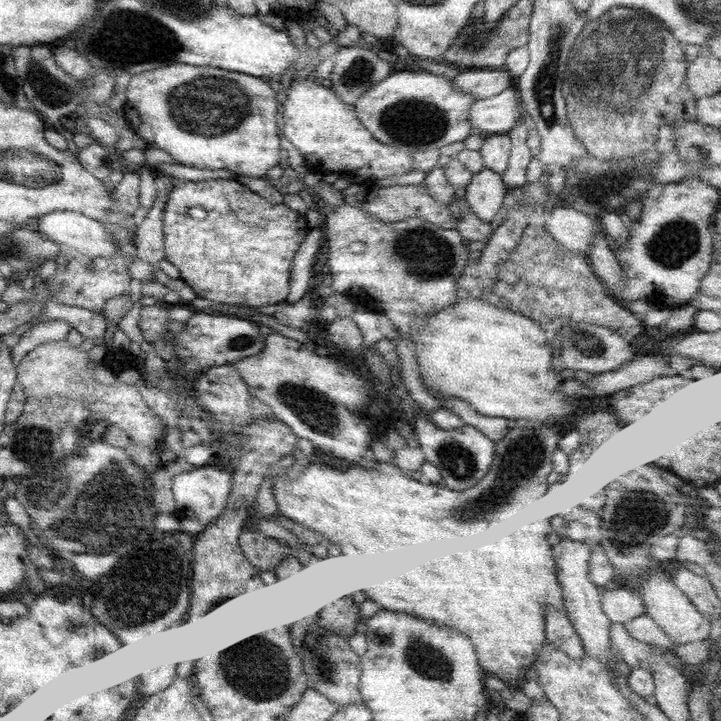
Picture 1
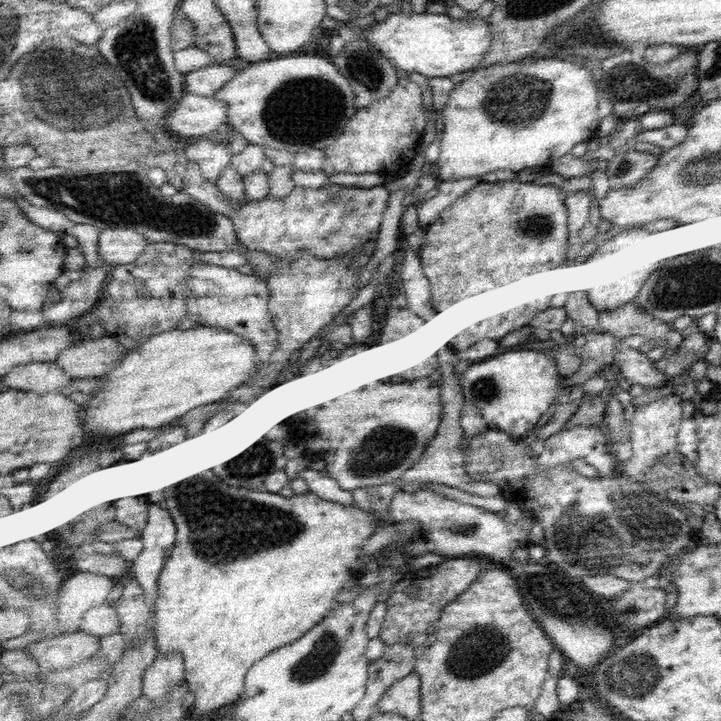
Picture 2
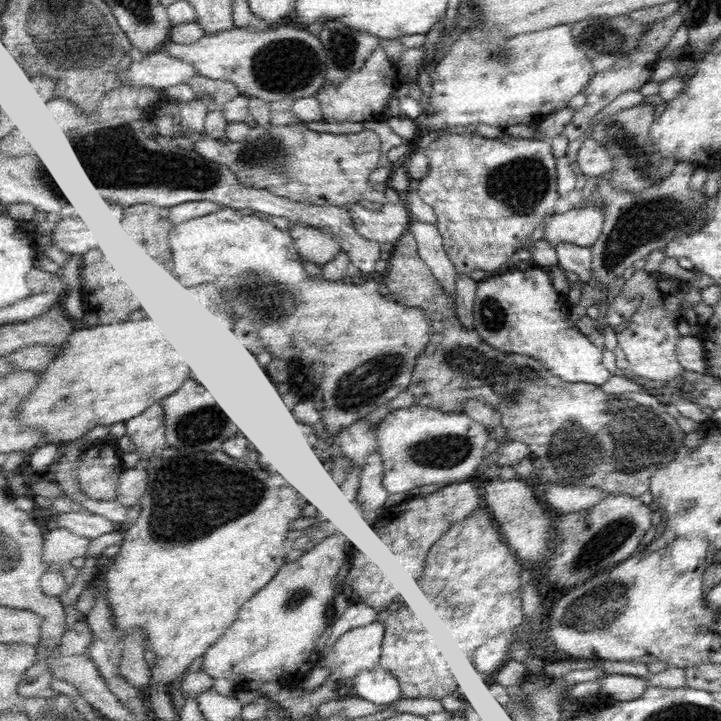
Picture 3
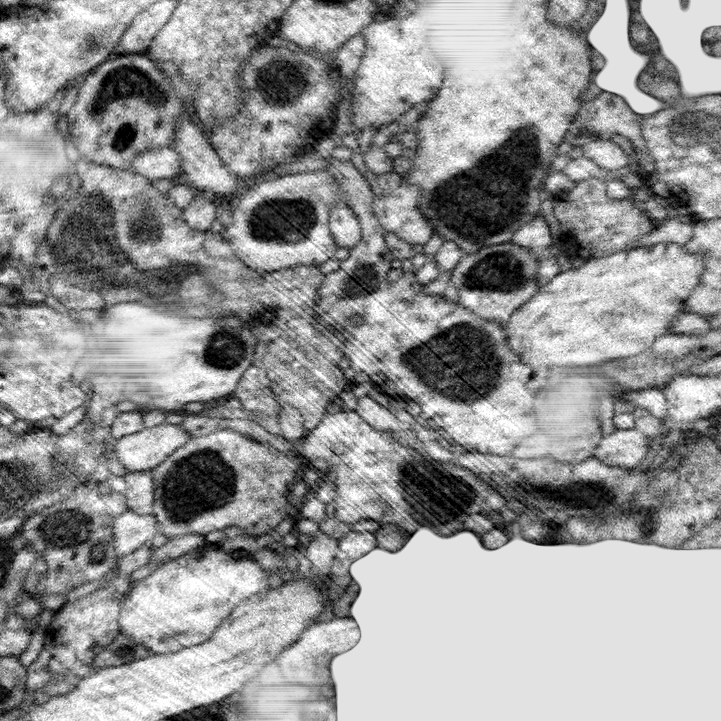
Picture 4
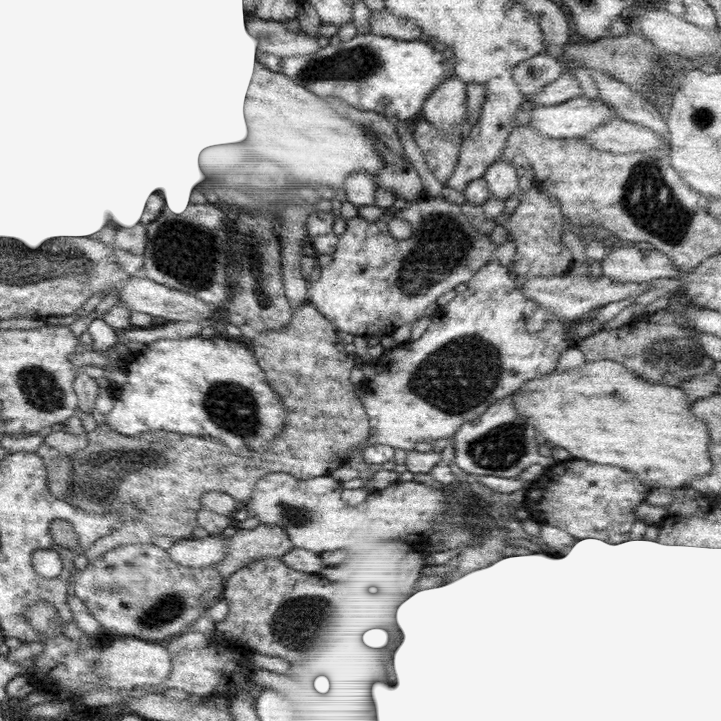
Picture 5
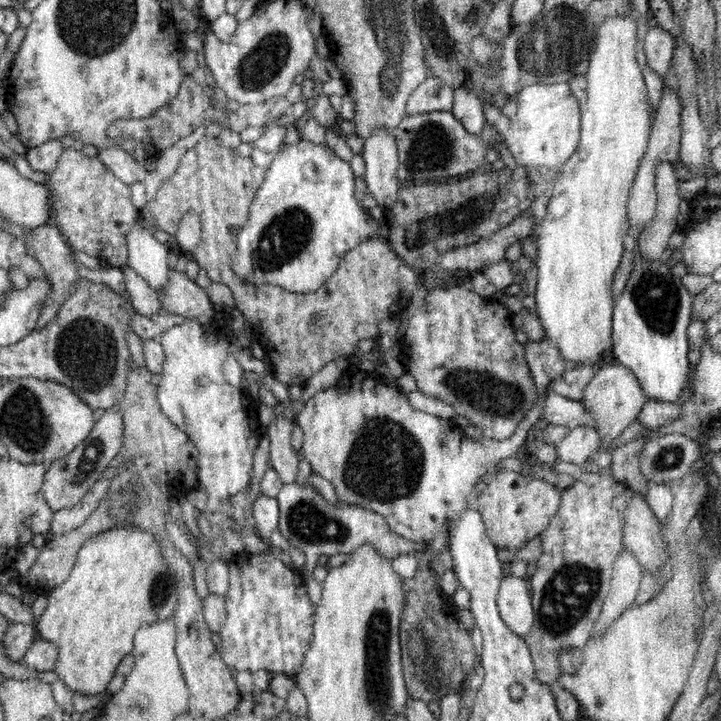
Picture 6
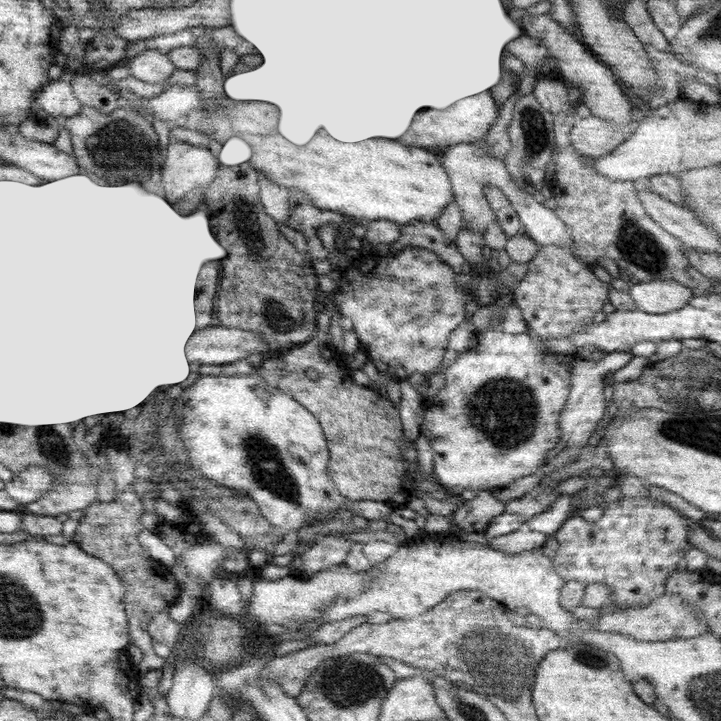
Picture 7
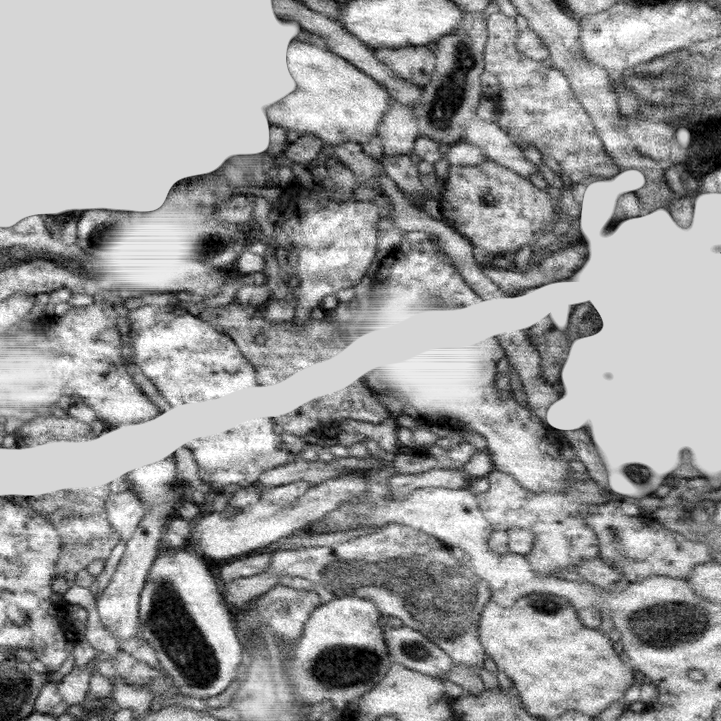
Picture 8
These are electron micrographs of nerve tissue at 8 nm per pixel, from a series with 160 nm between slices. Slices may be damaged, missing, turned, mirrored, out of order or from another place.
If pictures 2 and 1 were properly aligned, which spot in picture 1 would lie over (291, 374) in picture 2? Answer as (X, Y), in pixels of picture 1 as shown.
(413, 375)

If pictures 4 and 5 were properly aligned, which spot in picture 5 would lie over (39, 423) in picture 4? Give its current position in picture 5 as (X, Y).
(28, 318)

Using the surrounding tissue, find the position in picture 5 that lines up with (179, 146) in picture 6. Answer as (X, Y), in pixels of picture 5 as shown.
(104, 481)

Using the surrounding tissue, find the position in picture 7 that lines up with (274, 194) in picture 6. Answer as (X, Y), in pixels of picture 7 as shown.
(212, 458)

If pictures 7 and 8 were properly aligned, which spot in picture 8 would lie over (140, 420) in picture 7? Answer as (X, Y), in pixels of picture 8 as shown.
(80, 332)

